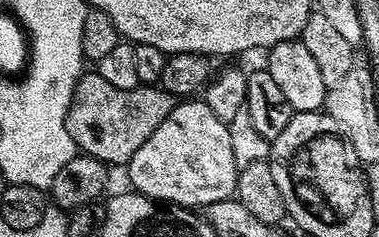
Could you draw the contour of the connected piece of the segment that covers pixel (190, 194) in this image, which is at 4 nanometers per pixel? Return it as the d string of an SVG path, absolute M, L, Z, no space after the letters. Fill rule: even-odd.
M185 98L174 103L159 130L129 160L127 171L132 191L185 210L201 210L211 202L230 199L237 190L239 163L229 131L230 125L215 118L204 99Z

